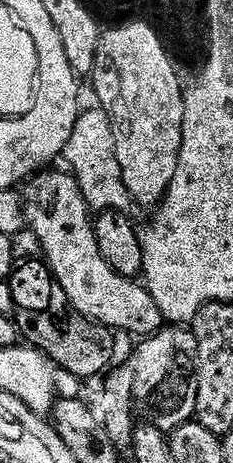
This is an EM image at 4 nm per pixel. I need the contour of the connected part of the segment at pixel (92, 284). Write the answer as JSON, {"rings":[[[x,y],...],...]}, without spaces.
{"rings":[[[47,168],[36,173],[22,187],[21,201],[25,207],[26,225],[29,230],[31,226],[35,233],[43,249],[42,257],[50,266],[53,277],[61,284],[73,309],[90,322],[108,326],[113,332],[124,330],[127,334],[136,334],[139,340],[164,329],[163,307],[149,293],[146,285],[113,272],[113,268],[105,264],[105,256],[101,256],[101,248],[97,248],[92,215],[87,215],[87,197],[81,192],[75,175],[66,169],[55,169]]]}

